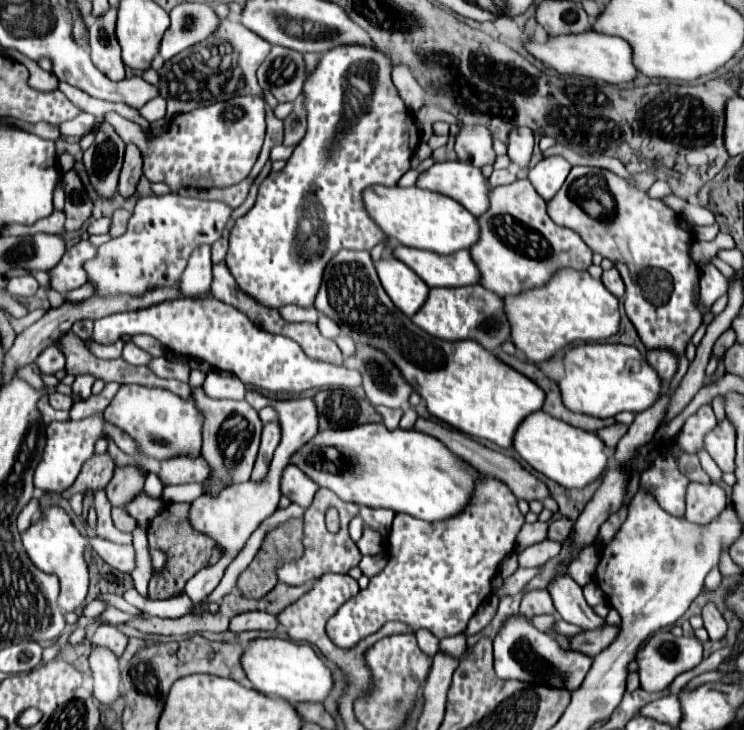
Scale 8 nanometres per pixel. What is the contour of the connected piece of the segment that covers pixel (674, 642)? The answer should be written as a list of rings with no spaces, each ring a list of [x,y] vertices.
[[[668,629],[656,631],[650,635],[644,645],[636,651],[638,663],[638,675],[640,675],[640,687],[648,693],[666,689],[680,673],[694,669],[702,661],[702,643],[696,637],[674,637]]]

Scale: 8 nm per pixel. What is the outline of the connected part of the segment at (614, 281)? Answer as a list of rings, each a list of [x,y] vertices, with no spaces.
[[[614,267],[602,273],[602,283],[604,283],[604,287],[606,287],[612,295],[616,295],[618,299],[624,295],[624,283],[622,283],[622,277],[620,277],[620,273],[618,273]]]

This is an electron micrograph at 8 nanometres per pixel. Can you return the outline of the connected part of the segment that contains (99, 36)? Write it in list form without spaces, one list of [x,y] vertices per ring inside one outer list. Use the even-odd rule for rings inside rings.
[[[110,9],[106,15],[90,19],[88,37],[90,37],[90,53],[92,63],[98,71],[102,71],[112,81],[124,79],[124,63],[120,59],[120,45],[116,41],[116,11]]]

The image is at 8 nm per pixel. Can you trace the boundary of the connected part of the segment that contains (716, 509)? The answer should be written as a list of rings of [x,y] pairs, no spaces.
[[[690,481],[686,487],[686,519],[690,523],[696,525],[708,525],[716,513],[720,515],[726,509],[726,493],[710,483],[710,485],[702,485],[702,483],[694,483]]]

